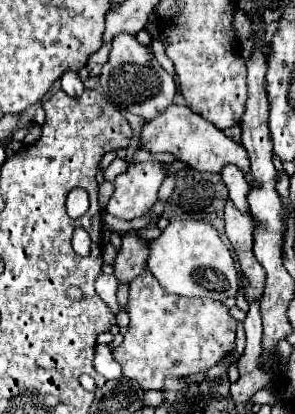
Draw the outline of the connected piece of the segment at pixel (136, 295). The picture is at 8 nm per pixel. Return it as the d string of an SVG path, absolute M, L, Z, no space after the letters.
M149 269L129 285L129 317L129 329L123 343L113 349L113 359L121 365L123 375L135 379L143 389L161 391L165 377L207 371L235 349L237 321L221 301L169 295Z

